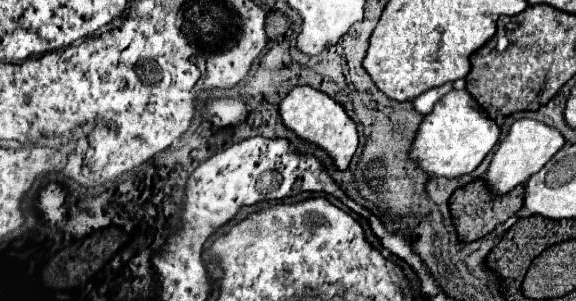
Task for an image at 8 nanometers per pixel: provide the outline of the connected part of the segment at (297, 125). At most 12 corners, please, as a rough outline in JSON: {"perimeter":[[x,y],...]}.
{"perimeter":[[295,86],[283,124],[325,148],[345,170],[359,146],[355,122],[329,94]]}

